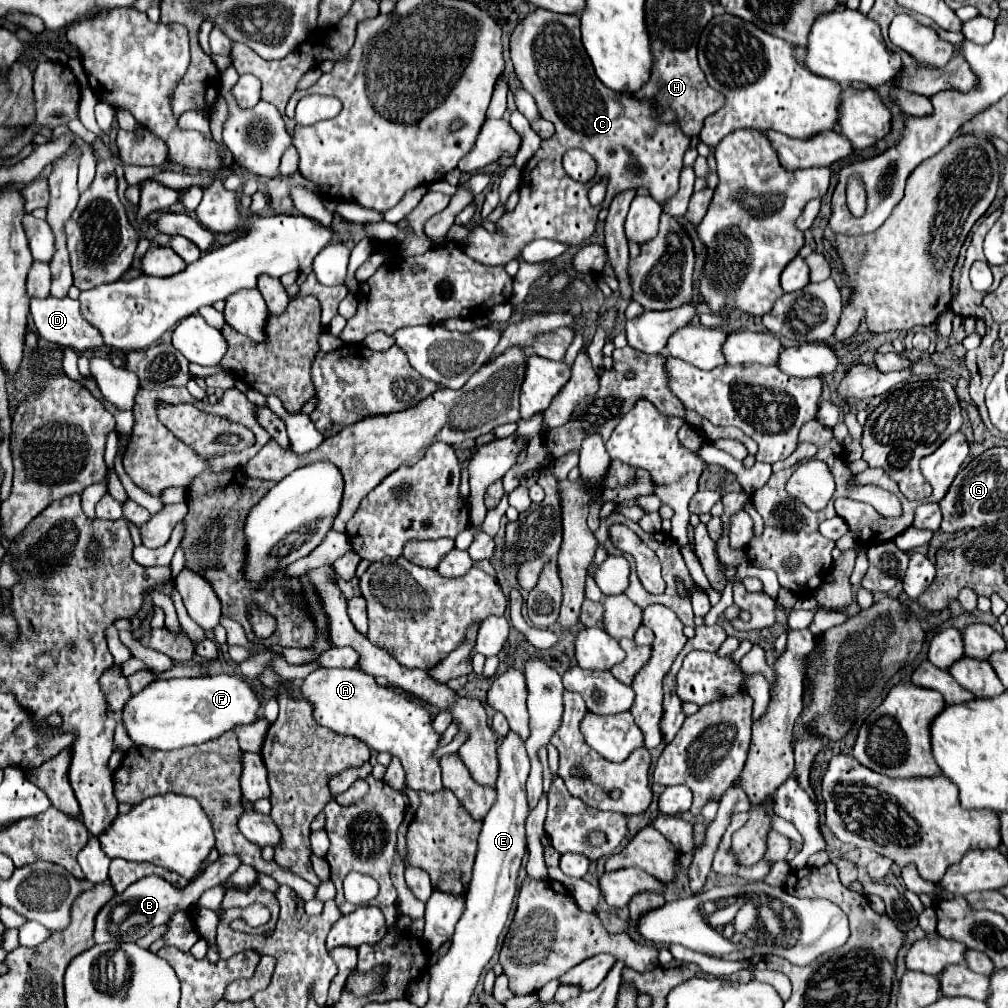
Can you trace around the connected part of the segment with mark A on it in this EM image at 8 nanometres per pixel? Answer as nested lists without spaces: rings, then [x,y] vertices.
[[[319,668],[305,678],[301,694],[313,704],[313,716],[321,726],[337,734],[357,736],[369,748],[397,756],[407,774],[407,788],[425,792],[443,790],[439,758],[433,756],[441,734],[433,730],[433,714],[425,704],[413,702],[389,686],[379,686],[373,676],[355,668]]]

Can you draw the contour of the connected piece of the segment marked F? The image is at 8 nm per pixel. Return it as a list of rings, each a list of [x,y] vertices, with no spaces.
[[[237,674],[155,680],[143,692],[129,698],[121,718],[133,744],[155,750],[177,750],[215,740],[237,726],[253,724],[259,718],[259,700]]]

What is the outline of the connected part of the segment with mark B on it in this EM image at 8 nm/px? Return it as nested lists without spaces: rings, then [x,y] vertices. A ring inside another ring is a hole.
[[[221,856],[217,858],[213,864],[209,864],[205,868],[205,872],[201,872],[193,882],[189,882],[185,888],[175,888],[171,886],[167,880],[157,878],[157,876],[149,876],[149,878],[141,878],[137,882],[133,882],[125,892],[115,894],[109,904],[105,904],[97,918],[95,918],[95,944],[105,944],[105,942],[137,942],[139,938],[143,938],[153,926],[161,926],[167,924],[171,920],[173,914],[177,912],[187,912],[193,910],[197,906],[199,896],[219,884],[225,884],[225,880],[239,868],[241,860],[237,860],[237,856]],[[117,906],[125,906],[125,916],[115,922],[113,920],[113,912]]]

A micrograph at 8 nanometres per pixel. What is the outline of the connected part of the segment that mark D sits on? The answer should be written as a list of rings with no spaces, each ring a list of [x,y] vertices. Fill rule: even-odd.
[[[45,298],[45,300],[31,300],[31,316],[37,328],[37,334],[41,338],[45,338],[47,342],[57,344],[59,348],[71,348],[75,352],[85,352],[85,350],[95,350],[105,346],[103,344],[103,336],[101,332],[91,326],[79,312],[79,300],[71,300],[71,298]]]

